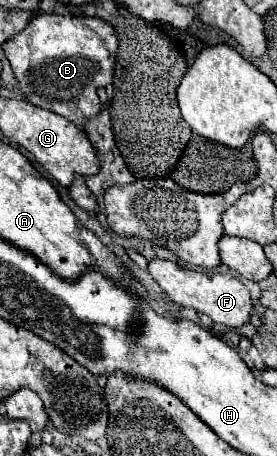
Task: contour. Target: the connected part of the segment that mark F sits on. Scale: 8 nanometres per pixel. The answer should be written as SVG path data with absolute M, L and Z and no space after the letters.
M154 259L152 263L148 263L148 273L168 293L170 301L174 301L180 307L192 307L198 313L206 313L214 323L220 323L226 327L242 327L250 323L252 309L254 309L252 297L246 291L246 287L232 275L224 275L224 273L206 275L206 273L190 271L180 267L178 263L162 261L162 259Z

